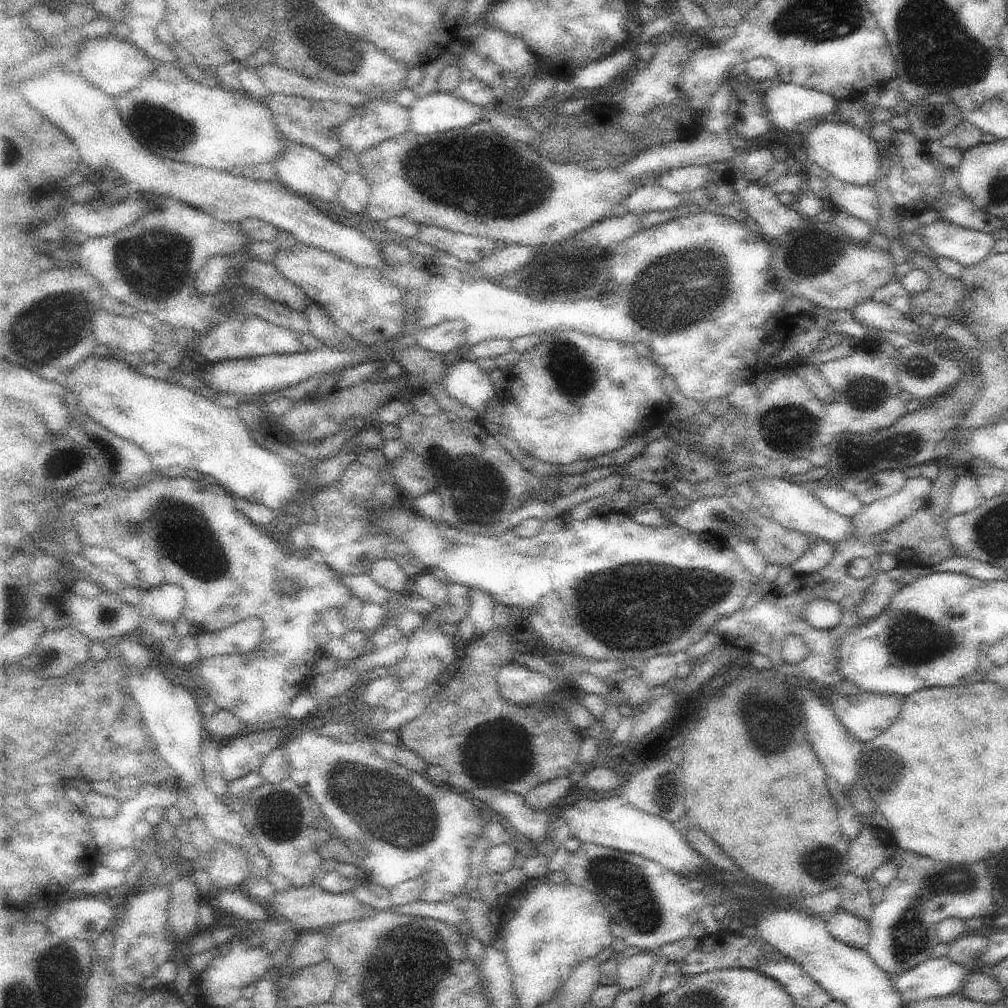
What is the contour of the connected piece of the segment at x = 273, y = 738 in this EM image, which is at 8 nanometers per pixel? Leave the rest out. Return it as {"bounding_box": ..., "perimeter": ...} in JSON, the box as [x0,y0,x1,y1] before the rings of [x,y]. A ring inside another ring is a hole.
{"bounding_box":[219,730,288,781],"perimeter":[[[266,730],[250,732],[248,736],[240,734],[232,741],[222,746],[219,753],[219,762],[224,772],[226,781],[231,781],[247,776],[251,772],[259,772],[264,765],[264,760],[278,748],[284,745],[288,734],[287,730]]]}

